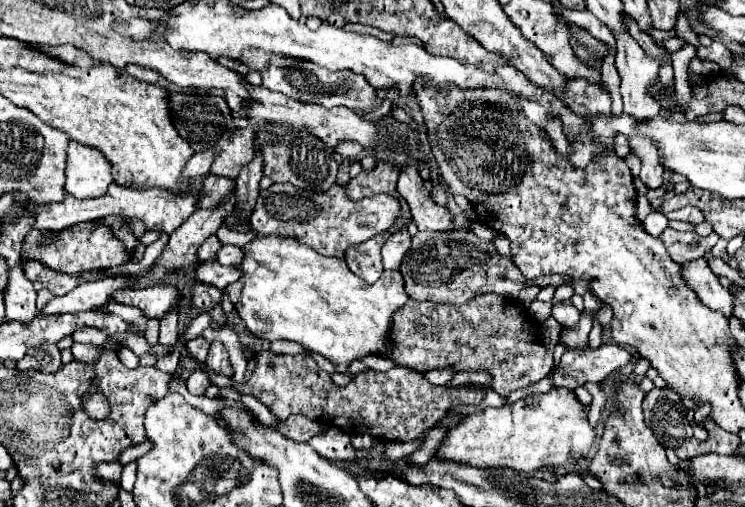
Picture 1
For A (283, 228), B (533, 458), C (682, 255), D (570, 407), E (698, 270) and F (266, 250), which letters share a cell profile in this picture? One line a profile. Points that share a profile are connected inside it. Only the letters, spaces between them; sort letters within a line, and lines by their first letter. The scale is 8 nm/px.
A
B D
C
E
F

